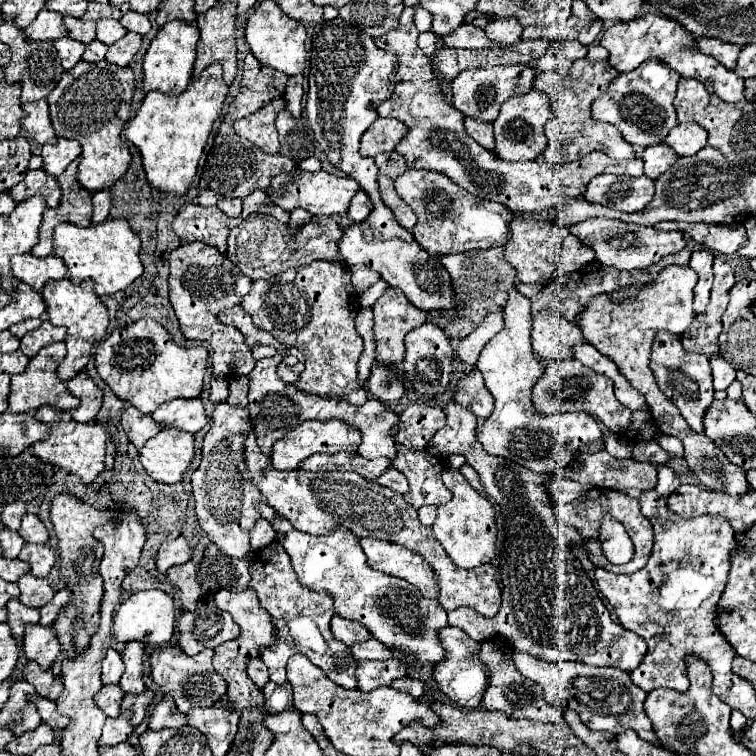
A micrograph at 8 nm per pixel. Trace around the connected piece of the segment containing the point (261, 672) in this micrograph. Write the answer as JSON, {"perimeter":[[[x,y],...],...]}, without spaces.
{"perimeter":[[[260,658],[250,660],[250,662],[248,662],[248,676],[252,678],[252,682],[254,682],[258,688],[262,688],[262,686],[268,682],[268,668],[266,668],[266,664],[264,664]]]}

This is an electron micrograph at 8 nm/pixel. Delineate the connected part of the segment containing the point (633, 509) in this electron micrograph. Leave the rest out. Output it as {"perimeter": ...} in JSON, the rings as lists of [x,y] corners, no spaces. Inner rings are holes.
{"perimeter":[[[594,488],[590,490],[584,498],[580,500],[574,500],[570,504],[562,504],[562,506],[556,506],[556,514],[558,514],[558,520],[566,526],[572,526],[578,530],[578,534],[582,538],[586,538],[586,550],[588,550],[588,558],[590,562],[596,566],[596,568],[604,568],[604,570],[610,570],[610,572],[636,572],[640,568],[644,568],[644,564],[648,562],[648,556],[650,556],[650,550],[652,550],[652,540],[654,540],[654,532],[652,532],[652,524],[642,516],[640,512],[640,504],[638,500],[626,496],[624,492],[612,492],[612,490],[600,490],[600,488]],[[610,512],[616,520],[620,520],[624,524],[624,528],[628,530],[628,536],[634,544],[634,556],[628,564],[624,566],[614,566],[610,564],[608,560],[604,560],[602,552],[600,552],[600,544],[598,544],[598,530],[600,530],[600,520],[604,518],[604,514]]]}

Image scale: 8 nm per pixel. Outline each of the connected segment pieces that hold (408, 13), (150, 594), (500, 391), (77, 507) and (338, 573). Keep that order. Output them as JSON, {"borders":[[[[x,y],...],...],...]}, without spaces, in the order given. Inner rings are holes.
{"borders":[[[[404,8],[400,16],[400,26],[396,30],[386,32],[384,36],[374,40],[378,48],[388,50],[398,56],[398,72],[396,72],[396,92],[378,106],[382,116],[396,118],[406,124],[408,134],[398,142],[394,148],[398,154],[404,156],[406,164],[420,170],[434,170],[446,174],[454,184],[480,196],[484,200],[500,202],[508,206],[512,212],[544,212],[556,204],[562,204],[566,198],[580,198],[584,196],[584,188],[588,180],[598,174],[624,174],[624,176],[642,176],[642,160],[612,160],[604,156],[604,152],[590,152],[582,160],[552,166],[532,162],[506,162],[490,154],[488,150],[478,150],[476,160],[472,162],[472,154],[468,150],[462,154],[464,138],[470,138],[462,132],[464,114],[458,112],[442,92],[440,78],[432,68],[432,60],[420,50],[418,46],[418,30],[414,26],[414,10]],[[518,166],[518,170],[516,170]],[[548,204],[548,206],[546,206]]],[[[144,590],[144,592],[136,592],[132,596],[128,596],[116,610],[114,616],[114,638],[122,644],[126,642],[142,642],[142,644],[156,644],[156,646],[164,646],[172,634],[174,634],[174,600],[172,596],[160,592],[160,590]]],[[[516,286],[508,288],[508,304],[504,308],[504,328],[488,340],[484,346],[476,368],[484,374],[486,388],[496,400],[496,408],[490,418],[484,420],[482,430],[478,434],[478,442],[486,452],[494,456],[504,456],[532,472],[540,474],[556,474],[570,464],[580,446],[596,442],[602,438],[596,420],[586,412],[570,412],[570,414],[552,414],[542,416],[534,412],[532,404],[532,388],[540,374],[544,374],[544,366],[538,358],[534,358],[530,346],[530,298],[522,296]]],[[[60,494],[54,498],[50,508],[50,520],[54,524],[54,532],[58,538],[58,556],[60,556],[60,572],[64,576],[64,582],[68,590],[74,594],[68,602],[68,608],[54,620],[52,628],[60,642],[60,656],[56,656],[52,664],[52,674],[60,676],[60,668],[64,662],[64,656],[72,656],[72,648],[84,648],[88,644],[88,636],[92,636],[92,628],[96,628],[96,620],[100,620],[100,600],[104,594],[104,586],[100,580],[100,542],[94,540],[92,532],[96,526],[106,524],[114,520],[116,508],[112,510],[96,510],[72,494]]],[[[276,516],[272,526],[276,530],[276,540],[290,556],[300,584],[314,592],[330,592],[336,614],[362,622],[376,640],[416,656],[420,664],[434,666],[436,662],[444,660],[438,628],[448,626],[446,610],[438,600],[424,598],[416,586],[370,568],[360,548],[360,540],[352,536],[352,532],[336,528],[336,532],[330,532],[328,536],[312,536],[292,528],[292,524],[282,516]]]]}

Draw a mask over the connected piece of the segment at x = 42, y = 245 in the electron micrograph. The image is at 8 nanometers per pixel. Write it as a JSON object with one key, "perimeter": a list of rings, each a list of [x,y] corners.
{"perimeter":[[[80,158],[72,162],[64,174],[58,176],[58,184],[62,188],[62,200],[58,208],[48,208],[44,212],[44,220],[40,226],[38,244],[30,250],[30,254],[44,258],[52,254],[52,230],[60,222],[70,222],[76,226],[92,224],[92,194],[88,194],[76,180]]]}

